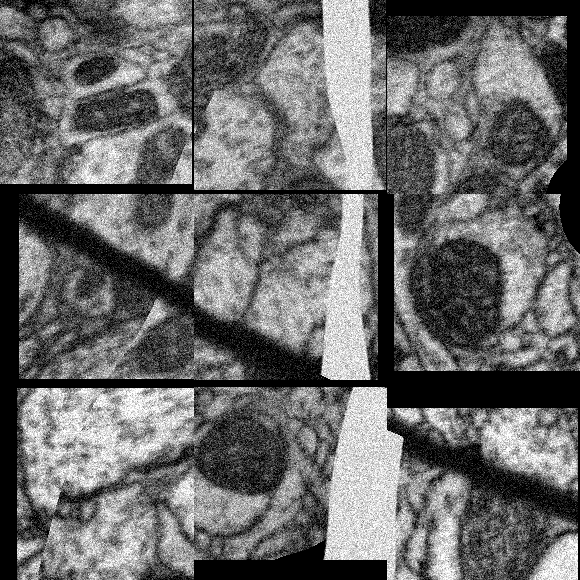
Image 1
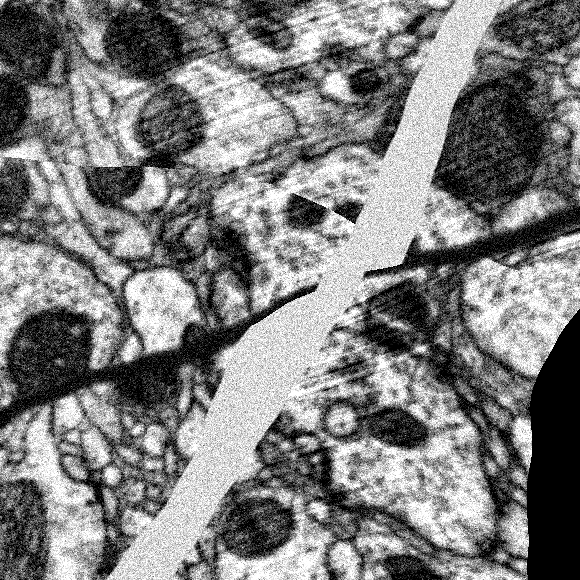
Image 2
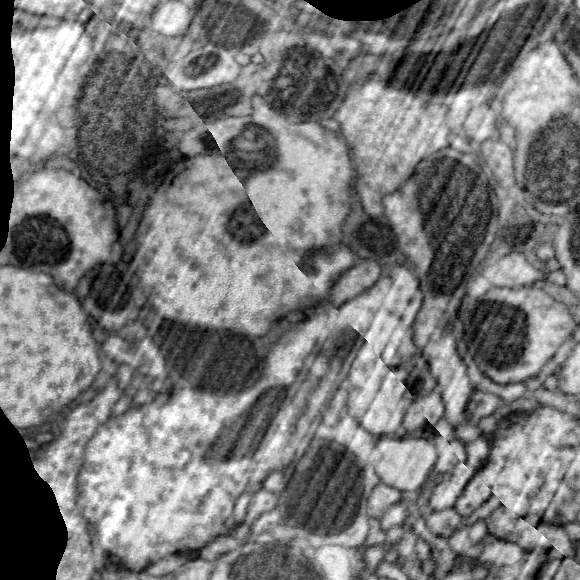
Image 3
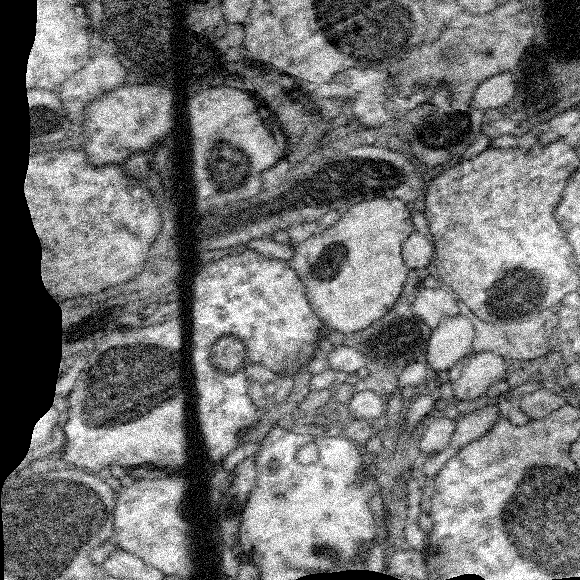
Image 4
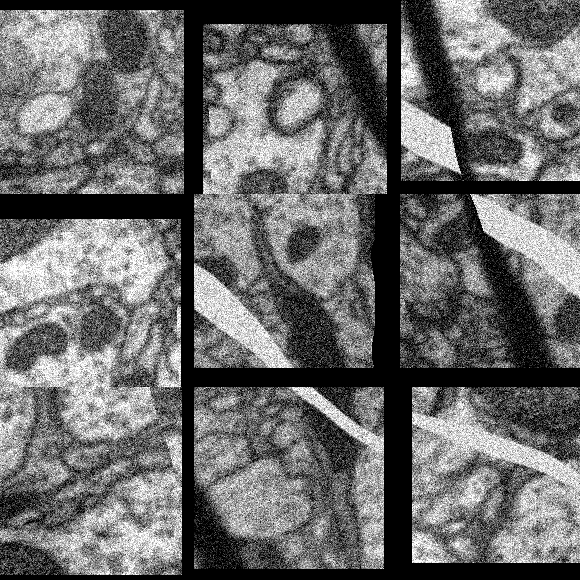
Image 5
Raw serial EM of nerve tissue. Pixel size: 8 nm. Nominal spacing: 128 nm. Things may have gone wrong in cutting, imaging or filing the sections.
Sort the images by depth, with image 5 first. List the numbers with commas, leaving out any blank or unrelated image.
5, 4, 2, 1, 3

